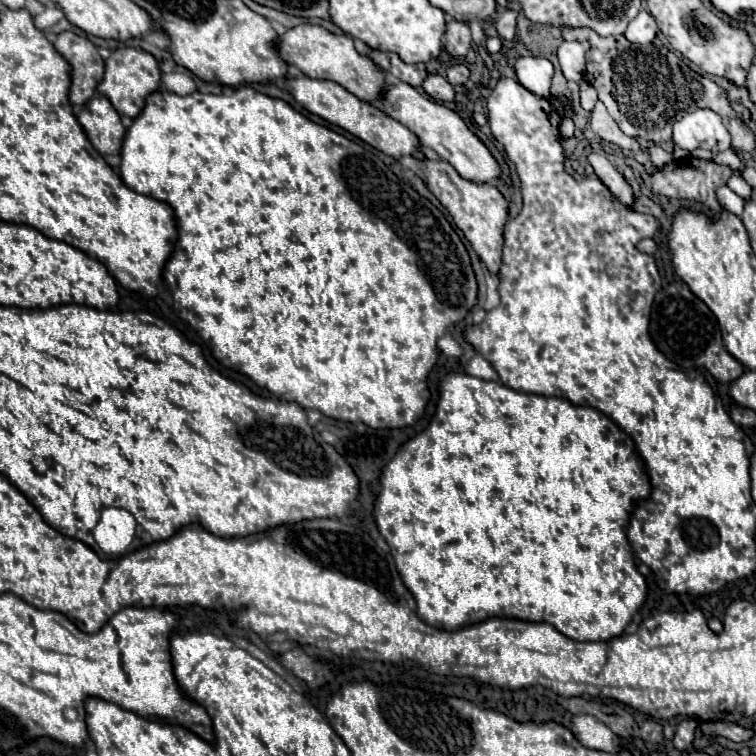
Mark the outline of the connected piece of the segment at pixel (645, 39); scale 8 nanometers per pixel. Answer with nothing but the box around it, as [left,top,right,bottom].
[624,10,658,44]

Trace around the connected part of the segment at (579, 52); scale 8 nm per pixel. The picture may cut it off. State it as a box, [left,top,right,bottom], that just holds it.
[558,42,588,82]

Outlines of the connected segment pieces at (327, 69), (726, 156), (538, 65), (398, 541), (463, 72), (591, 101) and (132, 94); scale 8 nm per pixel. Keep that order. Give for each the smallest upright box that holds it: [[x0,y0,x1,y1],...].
[[276,24,384,100],[712,150,742,170],[516,56,554,98],[374,372,650,642],[448,64,470,86],[580,82,598,110],[96,46,160,118]]

